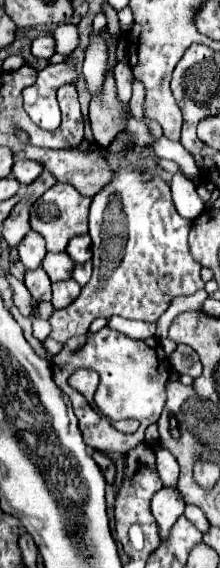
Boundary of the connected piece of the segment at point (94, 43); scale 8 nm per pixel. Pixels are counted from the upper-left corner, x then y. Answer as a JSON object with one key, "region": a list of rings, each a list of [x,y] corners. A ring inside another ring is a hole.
{"region":[[[92,34],[90,44],[86,48],[84,66],[82,66],[82,76],[84,76],[86,84],[88,84],[90,94],[98,94],[102,84],[104,84],[106,58],[108,58],[108,50],[106,50],[104,38],[100,34]]]}

